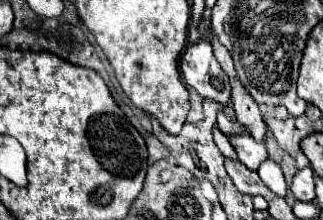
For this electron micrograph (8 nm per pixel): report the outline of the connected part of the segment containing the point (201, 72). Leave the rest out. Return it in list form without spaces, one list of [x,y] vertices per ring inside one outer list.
[[[207,41],[189,45],[181,57],[181,73],[185,83],[191,85],[203,99],[227,105],[231,99],[229,77],[217,63],[213,47]]]

